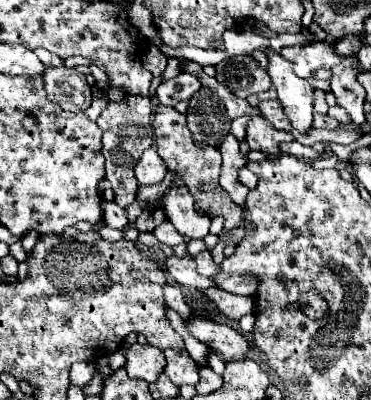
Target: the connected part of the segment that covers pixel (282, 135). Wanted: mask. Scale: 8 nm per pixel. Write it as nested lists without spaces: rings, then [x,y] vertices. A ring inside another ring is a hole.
[[[255,116],[247,122],[247,136],[245,142],[249,144],[251,150],[263,150],[269,156],[279,152],[279,144],[281,142],[291,142],[293,134],[289,132],[281,132],[275,130],[267,120],[263,120],[261,116]]]

